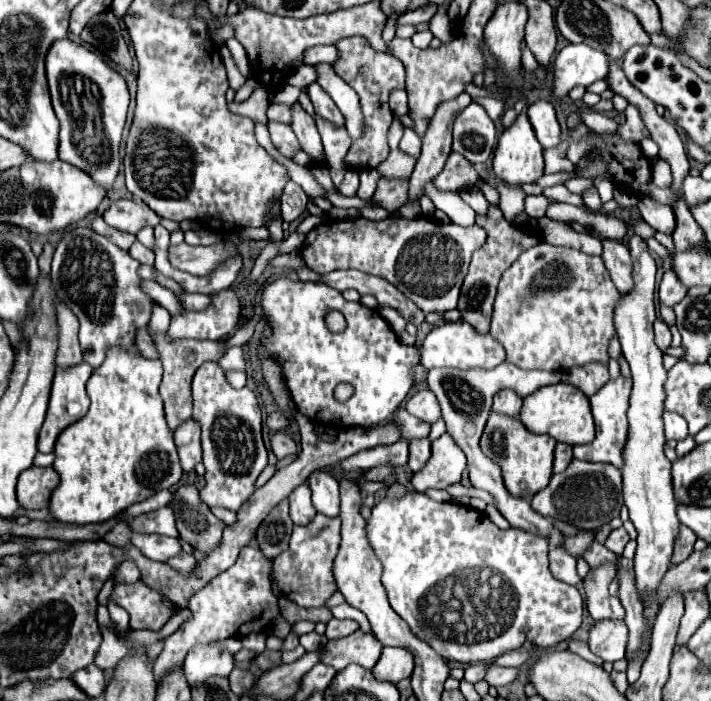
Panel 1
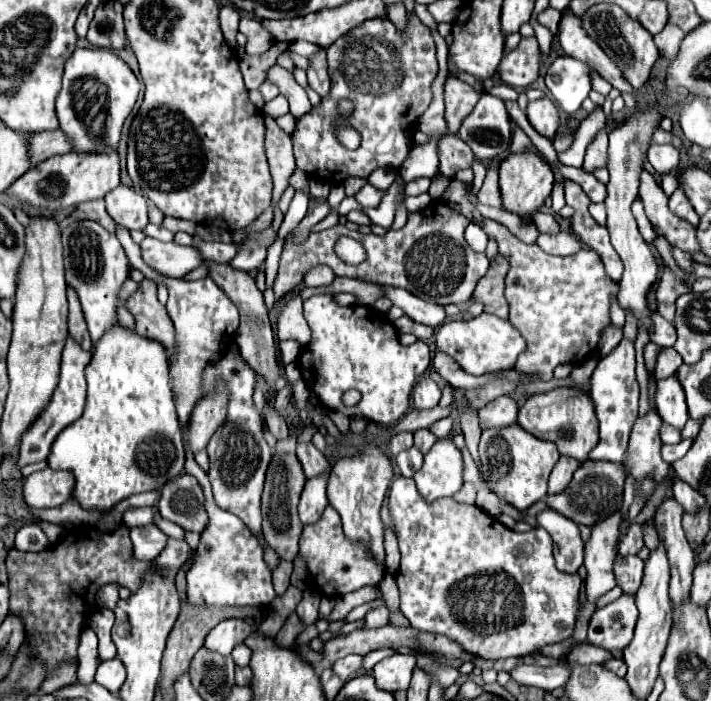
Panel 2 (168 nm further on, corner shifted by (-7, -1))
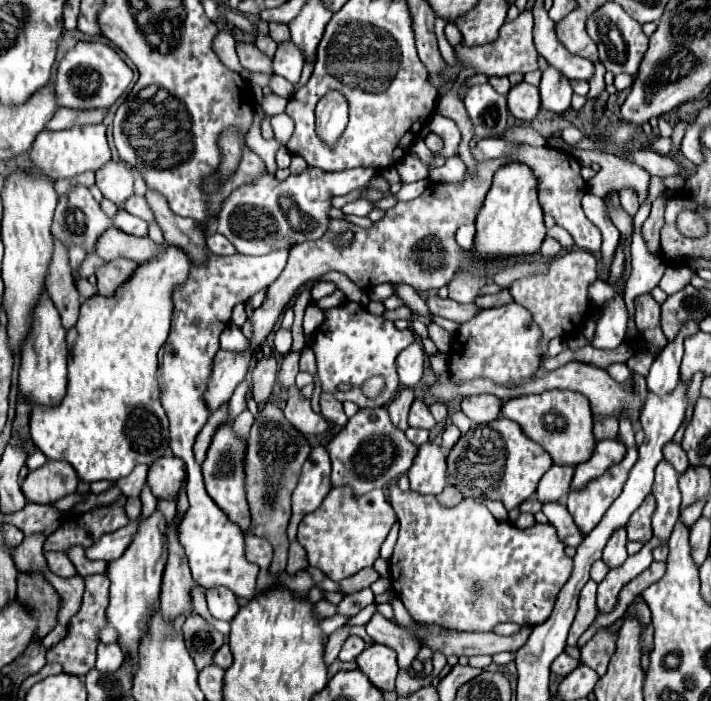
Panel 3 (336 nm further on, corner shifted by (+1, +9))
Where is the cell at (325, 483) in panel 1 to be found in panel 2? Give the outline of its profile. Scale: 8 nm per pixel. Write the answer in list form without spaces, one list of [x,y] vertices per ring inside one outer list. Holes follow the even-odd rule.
[[[311,441],[309,443],[297,443],[297,457],[299,457],[307,477],[315,477],[329,467],[323,453],[319,449],[315,449],[315,445]]]

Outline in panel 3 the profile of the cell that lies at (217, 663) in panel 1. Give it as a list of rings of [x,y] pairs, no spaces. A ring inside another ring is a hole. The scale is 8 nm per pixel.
[[[225,587],[207,591],[207,605],[209,605],[209,613],[221,621],[231,621],[239,611],[237,597]]]

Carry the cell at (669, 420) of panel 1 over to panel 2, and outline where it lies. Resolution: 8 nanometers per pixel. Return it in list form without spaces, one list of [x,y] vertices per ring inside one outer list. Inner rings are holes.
[[[673,373],[667,379],[657,379],[655,381],[655,407],[659,417],[673,425],[683,429],[689,413],[687,413],[687,403],[685,403],[685,393],[683,387],[677,379],[677,373]]]

